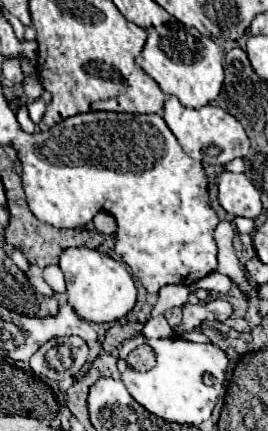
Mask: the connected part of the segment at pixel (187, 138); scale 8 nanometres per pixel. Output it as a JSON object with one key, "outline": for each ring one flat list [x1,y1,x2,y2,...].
{"outline":[[170,96,164,102,162,118,168,124,168,128,172,130,172,134,176,136,176,140,180,142,182,150,188,156,192,156,204,164,228,164,230,160,234,160,238,156,242,158,250,152,250,140,248,140,242,124,222,108,208,104,208,106,194,110,194,108,182,106,176,96]]}

